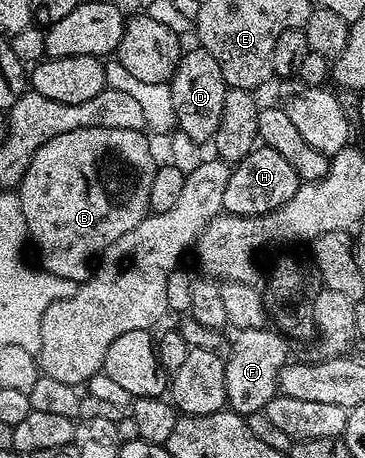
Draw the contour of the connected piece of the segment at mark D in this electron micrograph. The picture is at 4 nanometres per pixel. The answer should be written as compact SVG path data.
M194 47L193 50L182 52L181 62L173 72L172 81L168 82L171 99L175 103L177 129L188 140L202 143L212 142L217 134L219 119L223 119L223 99L227 88L223 79L223 71L219 71L219 63L205 49Z

